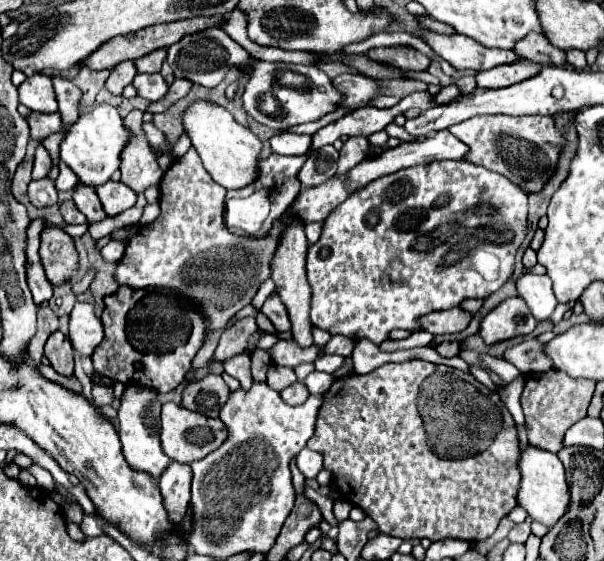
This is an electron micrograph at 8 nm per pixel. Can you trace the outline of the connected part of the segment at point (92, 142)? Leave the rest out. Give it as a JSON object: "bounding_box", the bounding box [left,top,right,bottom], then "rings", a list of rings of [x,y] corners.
{"bounding_box":[61,105,131,185],"rings":[[[99,105],[93,111],[81,115],[67,137],[61,141],[61,159],[75,171],[79,181],[87,185],[103,185],[121,167],[121,149],[129,143],[131,133],[123,125],[123,117],[111,105]]]}

